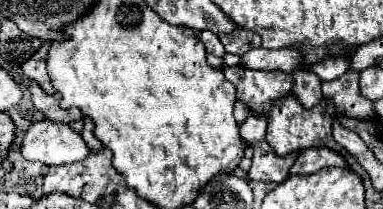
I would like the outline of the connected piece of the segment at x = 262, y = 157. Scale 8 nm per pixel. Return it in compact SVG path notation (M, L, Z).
M257 141L249 145L253 149L253 163L247 171L251 181L265 181L265 183L281 183L289 175L289 167L295 163L297 153L279 157L271 151L267 141Z

